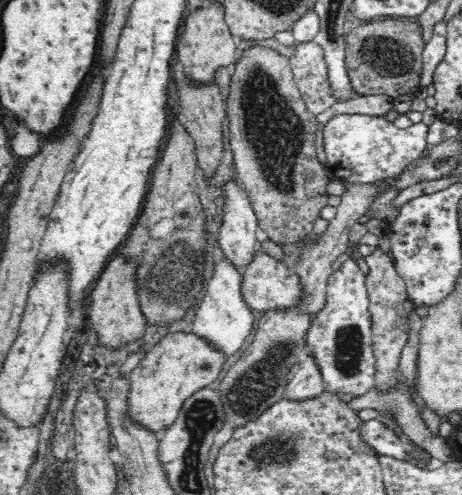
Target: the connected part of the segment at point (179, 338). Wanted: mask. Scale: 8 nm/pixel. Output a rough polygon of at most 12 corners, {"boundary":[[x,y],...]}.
{"boundary":[[165,334],[130,372],[128,416],[153,432],[227,356]]}

